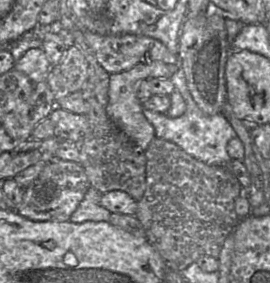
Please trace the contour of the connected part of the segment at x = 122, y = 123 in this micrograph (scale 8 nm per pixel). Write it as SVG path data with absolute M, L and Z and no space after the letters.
M161 61L140 63L133 68L121 73L110 74L108 104L106 113L109 119L119 127L142 151L147 150L149 144L155 137L155 130L152 124L146 119L143 113L142 102L135 95L135 84L141 80L153 78L170 79L180 68L179 64L165 64Z

